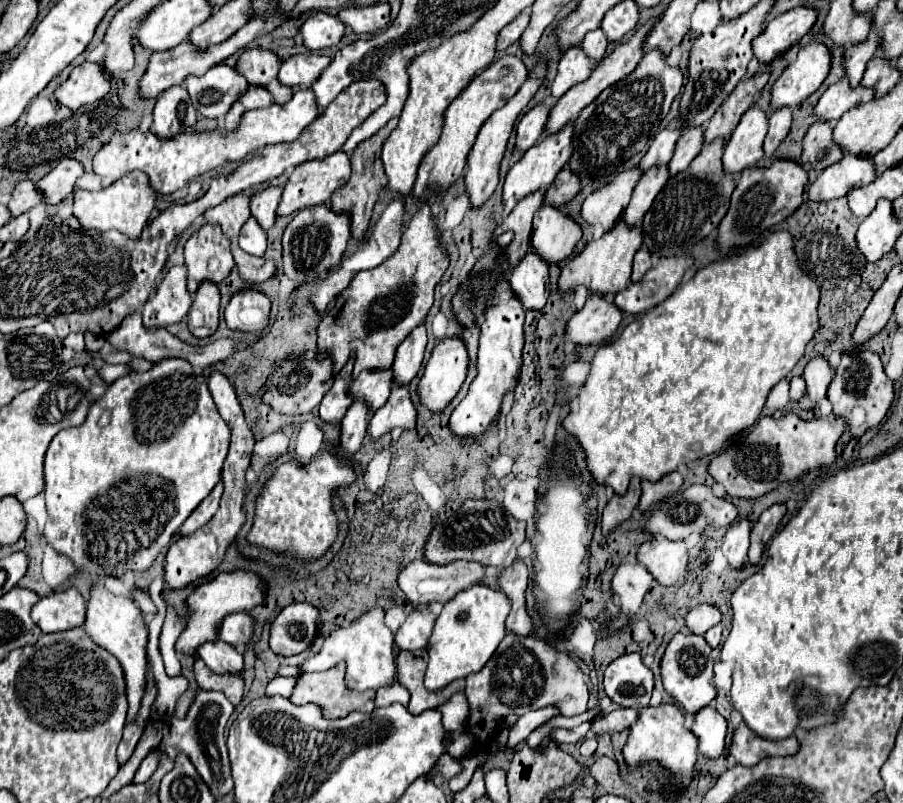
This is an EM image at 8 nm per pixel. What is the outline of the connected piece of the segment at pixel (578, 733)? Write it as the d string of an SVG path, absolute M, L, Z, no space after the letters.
M587 721L579 727L575 727L575 729L555 729L549 737L555 739L555 741L561 741L561 743L579 743L579 741L585 739L589 729L591 729L591 723Z

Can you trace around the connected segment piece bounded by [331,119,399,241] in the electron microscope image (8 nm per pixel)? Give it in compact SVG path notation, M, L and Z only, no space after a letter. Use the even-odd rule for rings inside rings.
M391 119L381 131L377 131L375 135L371 135L369 139L361 141L353 155L351 155L351 163L353 163L353 173L351 173L351 181L347 181L347 185L343 189L339 189L339 193L335 193L335 197L331 197L333 203L333 211L335 213L349 213L351 217L351 237L355 241L365 241L367 237L367 229L369 229L369 221L371 221L371 211L373 205L379 197L379 191L385 187L387 177L383 177L383 165L379 161L379 153L381 153L381 145L383 141L389 137L389 133L397 127L399 119Z

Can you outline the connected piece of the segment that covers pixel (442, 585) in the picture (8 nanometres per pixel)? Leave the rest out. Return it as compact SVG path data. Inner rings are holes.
M413 561L399 573L399 587L405 591L409 601L417 607L425 607L429 603L449 603L457 593L477 585L485 579L487 567L477 561L453 561L451 565L433 565L427 561Z

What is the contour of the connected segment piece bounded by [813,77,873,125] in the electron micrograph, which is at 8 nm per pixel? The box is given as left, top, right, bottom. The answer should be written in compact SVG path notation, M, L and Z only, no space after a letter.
M843 77L839 83L831 85L823 93L823 97L815 105L813 113L815 113L817 121L827 121L827 123L835 125L843 113L847 113L849 109L853 109L865 101L871 101L871 99L873 99L873 95L869 89L863 89L863 87L851 89L847 85L847 79Z

